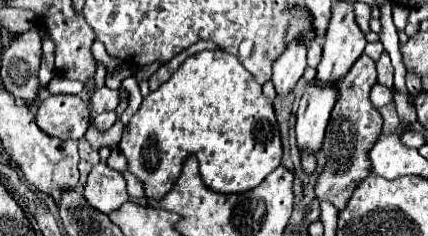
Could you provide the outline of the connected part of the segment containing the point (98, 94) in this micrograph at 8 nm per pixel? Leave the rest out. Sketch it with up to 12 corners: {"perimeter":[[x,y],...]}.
{"perimeter":[[101,87],[91,97],[91,113],[115,111],[119,93]]}

